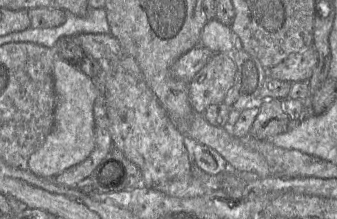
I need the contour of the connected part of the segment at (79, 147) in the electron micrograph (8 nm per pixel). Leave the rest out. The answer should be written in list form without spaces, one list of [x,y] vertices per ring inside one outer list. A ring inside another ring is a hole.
[[[56,57],[53,63],[53,79],[56,98],[54,126],[43,145],[28,160],[29,170],[47,179],[54,179],[65,170],[83,162],[95,147],[95,80],[84,74],[77,65],[70,64],[60,57]]]

